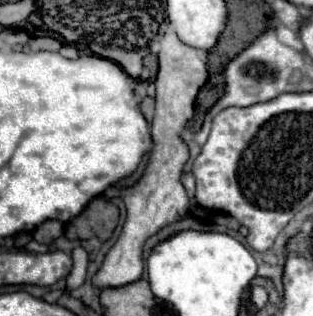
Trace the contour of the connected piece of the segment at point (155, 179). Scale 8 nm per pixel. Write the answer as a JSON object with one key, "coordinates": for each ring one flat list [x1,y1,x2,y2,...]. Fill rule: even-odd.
{"coordinates":[[163,36,161,38,161,50,159,50,159,74,157,74,157,108,155,118,151,124,151,138,153,148,149,152,149,162,133,186,119,188,109,186,105,190,105,196,119,196,127,206,127,220,123,224,123,230,113,244,113,248,107,252,101,270,93,276,93,286,103,288,119,288,125,284,131,284,141,278,143,274,143,244,147,238,155,236,161,228,165,228,171,222,177,222,181,218,191,216,189,210,189,198,183,188,181,172,189,158,189,150,179,138,177,132,187,126,187,122,193,118,193,102,199,92,199,88,207,80,207,54,203,50,195,50,187,44,183,44,177,36]]}

